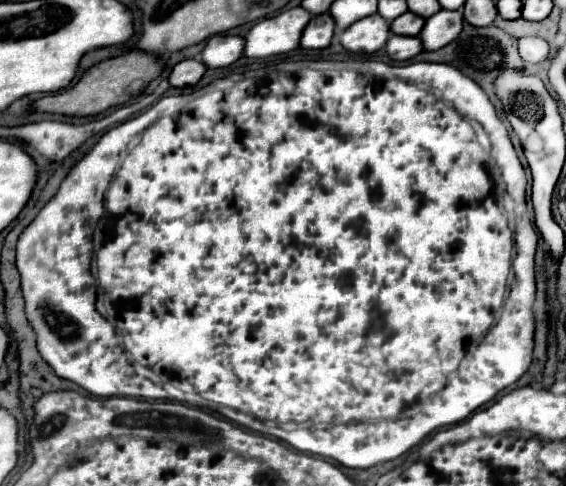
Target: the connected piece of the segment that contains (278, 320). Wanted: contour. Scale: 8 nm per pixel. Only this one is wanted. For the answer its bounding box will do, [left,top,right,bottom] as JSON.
[17,59,539,468]

